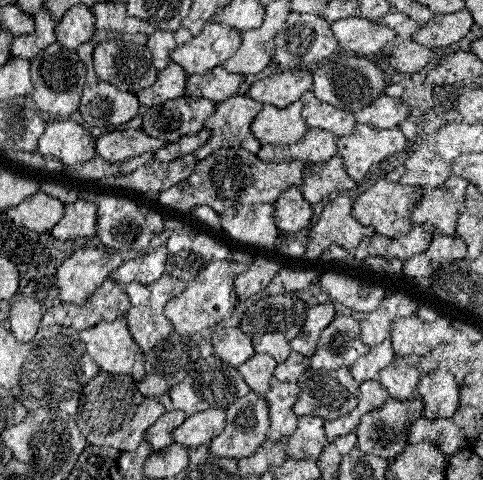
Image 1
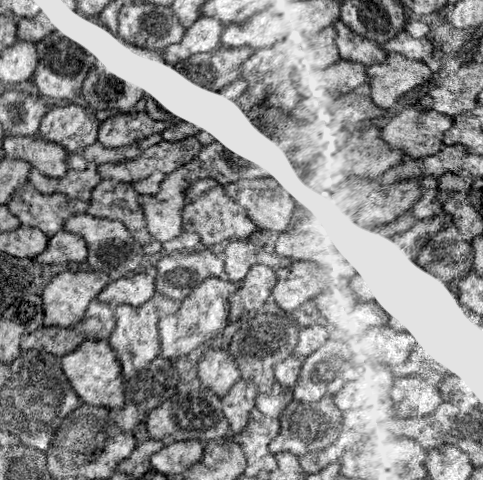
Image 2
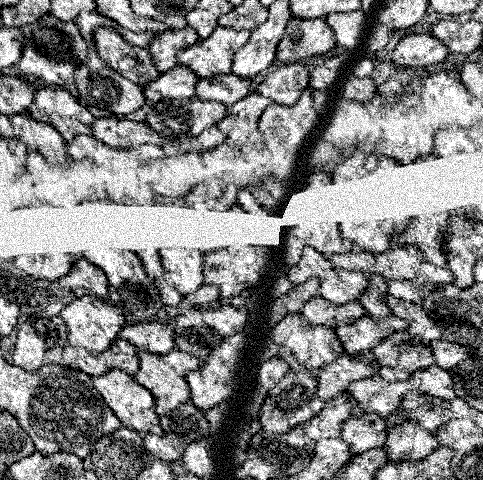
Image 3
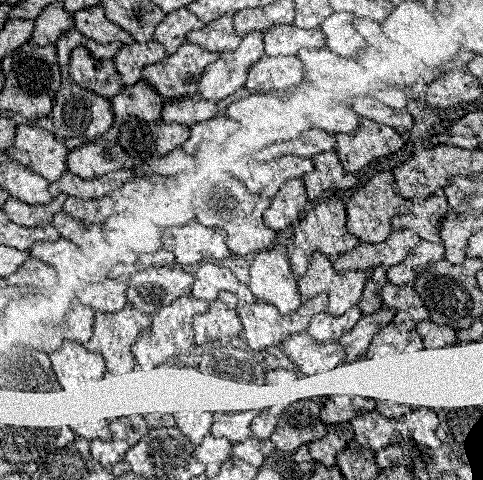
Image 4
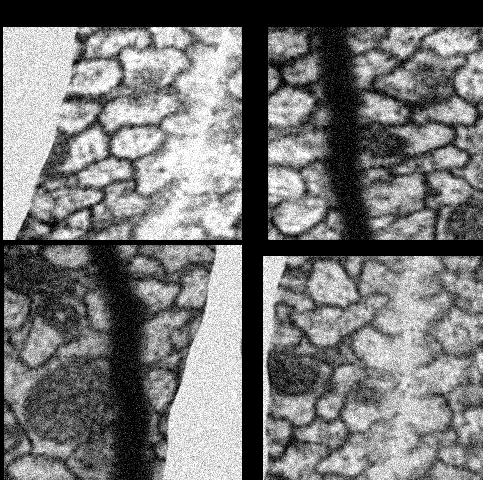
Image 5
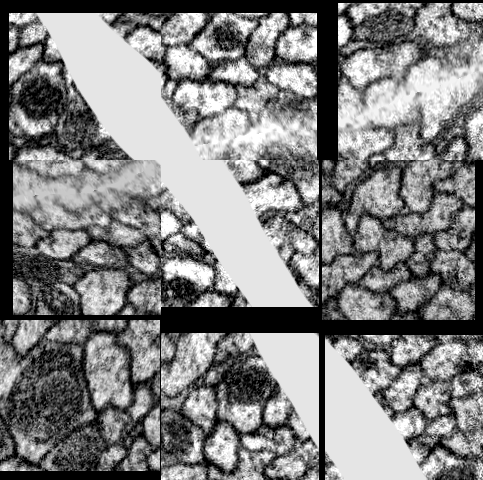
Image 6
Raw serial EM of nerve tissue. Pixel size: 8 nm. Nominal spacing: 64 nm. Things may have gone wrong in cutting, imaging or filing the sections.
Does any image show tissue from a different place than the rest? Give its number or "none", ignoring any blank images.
none

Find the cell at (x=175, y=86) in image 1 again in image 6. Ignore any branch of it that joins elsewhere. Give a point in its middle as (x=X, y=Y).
(x=183, y=63)

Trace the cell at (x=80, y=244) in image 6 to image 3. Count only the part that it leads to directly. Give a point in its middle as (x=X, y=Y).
(x=48, y=264)

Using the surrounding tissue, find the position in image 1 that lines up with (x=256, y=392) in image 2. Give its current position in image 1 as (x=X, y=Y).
(x=274, y=364)

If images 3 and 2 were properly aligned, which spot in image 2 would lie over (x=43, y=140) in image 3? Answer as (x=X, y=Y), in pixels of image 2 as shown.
(x=50, y=162)

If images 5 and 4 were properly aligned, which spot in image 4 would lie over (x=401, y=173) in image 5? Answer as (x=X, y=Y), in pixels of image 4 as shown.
(x=144, y=176)

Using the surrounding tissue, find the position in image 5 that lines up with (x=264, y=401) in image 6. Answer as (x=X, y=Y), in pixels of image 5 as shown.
(x=316, y=397)

